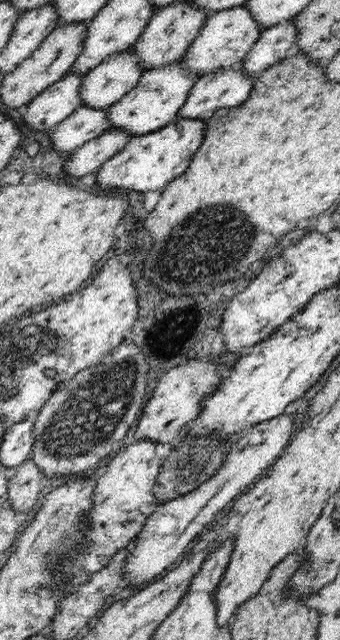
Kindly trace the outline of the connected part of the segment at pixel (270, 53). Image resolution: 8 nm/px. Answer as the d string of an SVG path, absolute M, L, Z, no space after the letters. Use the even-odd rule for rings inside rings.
M295 18L266 28L258 42L246 54L246 58L241 61L241 68L252 76L259 76L295 50L300 38L298 34L300 31Z

